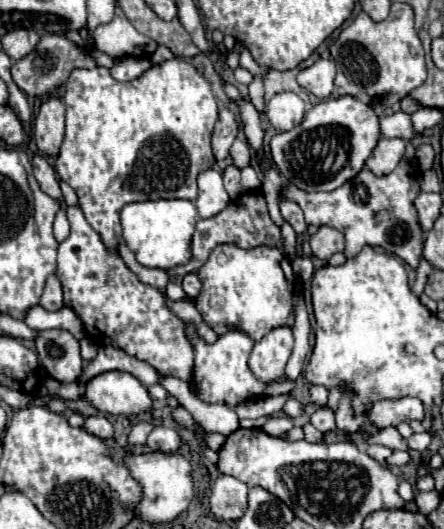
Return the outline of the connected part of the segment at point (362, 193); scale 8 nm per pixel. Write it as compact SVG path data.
M402 158L398 168L388 176L374 176L370 170L362 168L362 172L346 182L344 186L332 192L304 192L298 186L288 186L284 192L286 198L292 198L304 210L306 224L316 226L332 226L346 236L348 258L356 256L364 244L380 246L390 254L400 256L412 268L418 268L422 258L424 230L418 222L418 212L414 208L414 200L420 194L420 174L414 160Z

